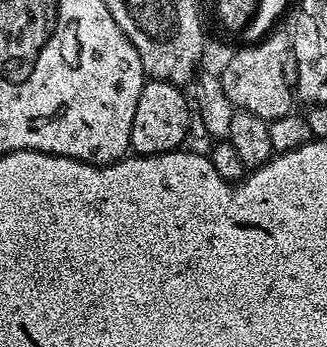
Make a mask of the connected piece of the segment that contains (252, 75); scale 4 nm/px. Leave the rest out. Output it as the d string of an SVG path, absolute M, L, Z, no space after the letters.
M274 30L252 45L241 48L229 59L229 64L219 71L223 93L233 103L234 108L255 113L260 119L272 121L283 118L294 110L295 91L283 78L283 61L291 54L291 35L288 30Z

